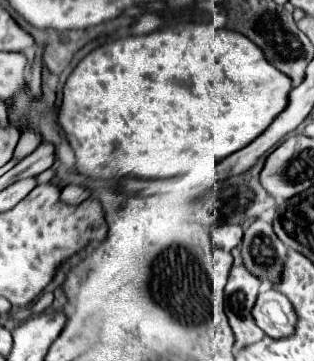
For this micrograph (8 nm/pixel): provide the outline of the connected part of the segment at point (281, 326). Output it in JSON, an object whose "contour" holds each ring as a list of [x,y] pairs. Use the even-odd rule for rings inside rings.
{"contour":[[[262,291],[252,307],[252,317],[256,321],[256,325],[270,337],[280,339],[286,337],[294,331],[294,309],[290,307],[290,301],[274,291]]]}

